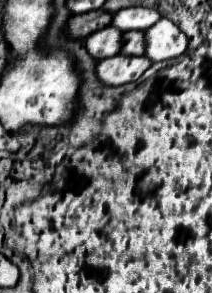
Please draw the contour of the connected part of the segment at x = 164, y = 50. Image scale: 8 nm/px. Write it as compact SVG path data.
M160 19L158 23L154 23L150 29L144 31L144 37L146 37L144 57L148 57L152 63L176 59L188 47L186 35L168 19Z

